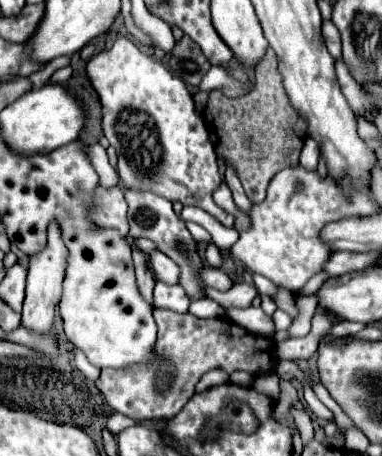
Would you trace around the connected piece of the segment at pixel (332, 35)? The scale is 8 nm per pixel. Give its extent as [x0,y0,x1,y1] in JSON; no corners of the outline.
[321,21,341,61]

